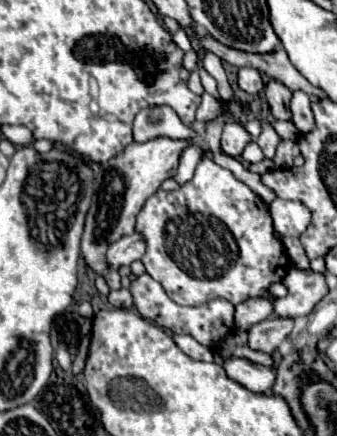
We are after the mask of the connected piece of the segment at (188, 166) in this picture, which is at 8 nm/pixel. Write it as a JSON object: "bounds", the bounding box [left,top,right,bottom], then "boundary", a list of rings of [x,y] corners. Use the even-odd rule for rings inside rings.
{"bounds":[174,148,202,186],"boundary":[[[190,148],[190,150],[186,150],[186,154],[182,154],[180,166],[178,166],[178,174],[174,176],[174,180],[180,186],[192,180],[194,170],[196,170],[196,164],[200,162],[200,158],[202,158],[202,150],[200,148]]]}

